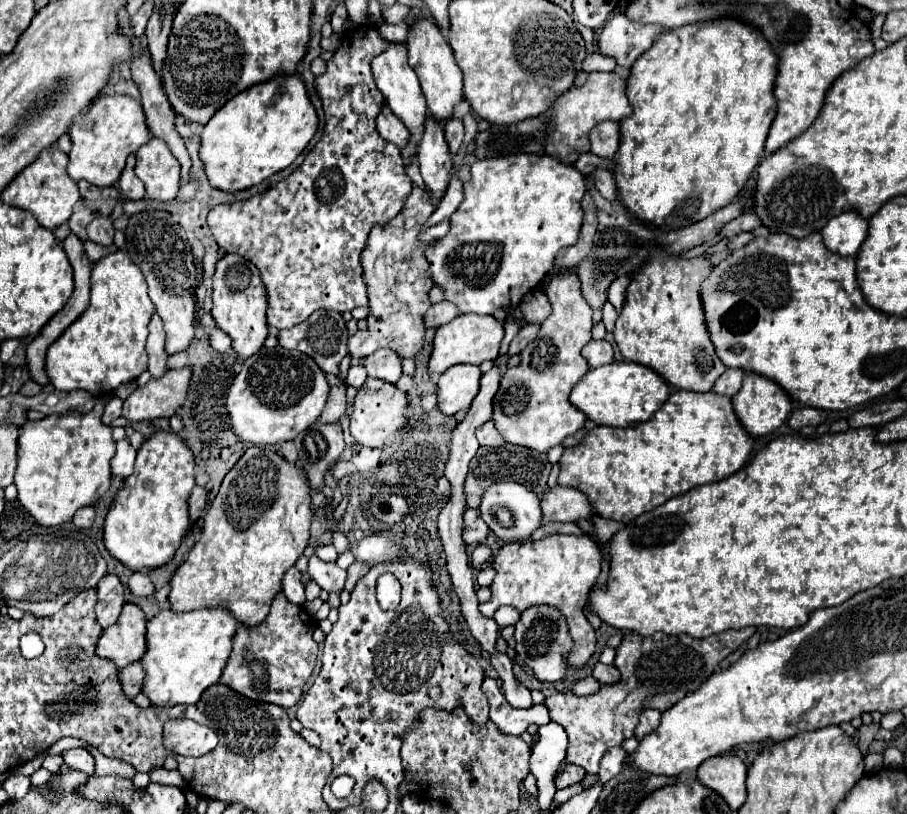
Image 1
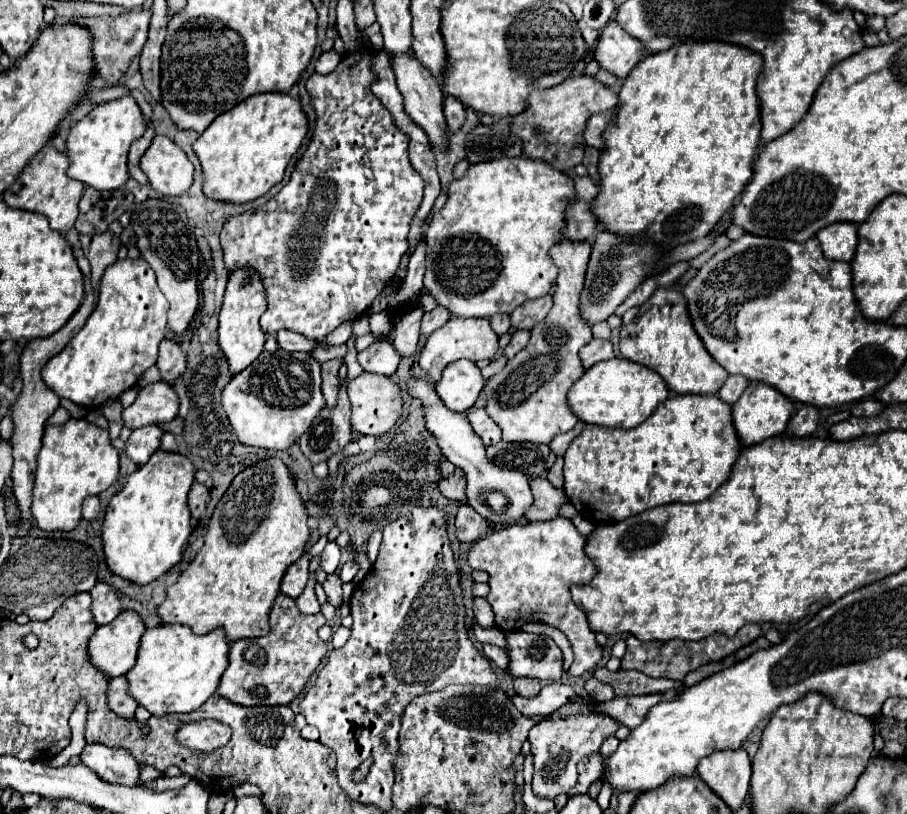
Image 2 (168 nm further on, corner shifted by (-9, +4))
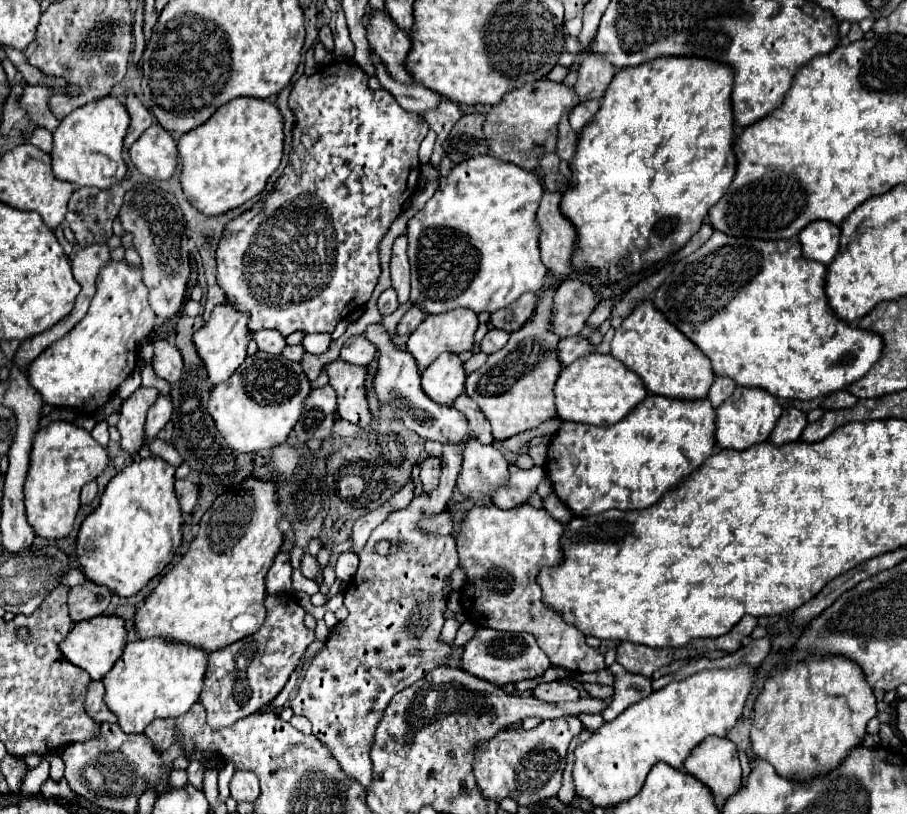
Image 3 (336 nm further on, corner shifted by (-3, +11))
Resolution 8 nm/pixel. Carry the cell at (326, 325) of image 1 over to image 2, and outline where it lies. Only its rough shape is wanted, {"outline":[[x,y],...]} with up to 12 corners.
{"outline":[[282,329],[278,347],[284,351],[314,351],[328,347],[296,331]]}

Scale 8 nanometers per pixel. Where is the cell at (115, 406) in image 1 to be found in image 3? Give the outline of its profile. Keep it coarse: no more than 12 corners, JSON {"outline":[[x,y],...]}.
{"outline":[[128,376],[120,384],[120,398],[126,400],[140,388],[140,376]]}

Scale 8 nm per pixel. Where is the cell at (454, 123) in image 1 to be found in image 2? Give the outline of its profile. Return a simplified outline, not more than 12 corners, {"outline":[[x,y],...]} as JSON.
{"outline":[[452,95],[444,99],[450,133],[458,133],[466,121],[466,107]]}

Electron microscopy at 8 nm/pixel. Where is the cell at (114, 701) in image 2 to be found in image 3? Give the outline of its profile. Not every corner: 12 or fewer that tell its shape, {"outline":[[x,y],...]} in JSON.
{"outline":[[104,684],[88,686],[86,714],[94,722],[116,722],[104,704]]}

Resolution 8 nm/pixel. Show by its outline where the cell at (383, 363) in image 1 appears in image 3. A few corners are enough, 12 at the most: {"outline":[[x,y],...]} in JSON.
{"outline":[[350,336],[340,358],[350,364],[368,366],[374,346],[364,336]]}

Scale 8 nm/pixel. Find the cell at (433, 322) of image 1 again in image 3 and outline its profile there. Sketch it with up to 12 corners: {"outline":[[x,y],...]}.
{"outline":[[414,306],[398,322],[396,334],[412,334],[424,318]]}

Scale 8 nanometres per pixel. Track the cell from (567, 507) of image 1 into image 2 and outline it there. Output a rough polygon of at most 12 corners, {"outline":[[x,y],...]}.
{"outline":[[548,479],[530,481],[534,493],[530,521],[550,521],[568,503],[564,489]]}

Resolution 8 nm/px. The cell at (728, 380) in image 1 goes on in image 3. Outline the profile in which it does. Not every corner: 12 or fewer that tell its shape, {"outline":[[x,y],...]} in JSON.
{"outline":[[718,376],[710,388],[708,400],[720,406],[732,396],[734,380]]}

